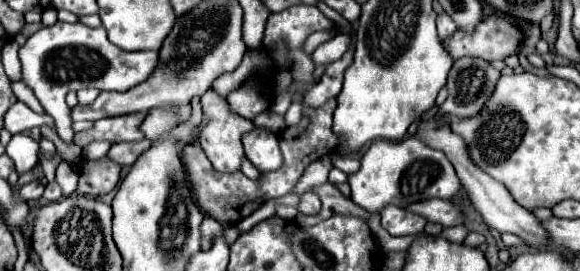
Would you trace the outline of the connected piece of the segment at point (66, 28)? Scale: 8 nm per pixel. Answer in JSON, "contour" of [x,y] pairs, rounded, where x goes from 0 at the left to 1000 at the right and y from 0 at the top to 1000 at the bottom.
{"contour":[[[105,85],[91,100],[71,100],[33,181],[36,299],[60,343],[78,417],[98,454],[98,491],[116,535],[126,528],[122,402],[112,395],[119,336],[164,321],[171,336],[222,336],[226,321],[253,299],[274,232],[274,188],[229,188],[219,196],[198,173],[178,100],[150,100],[143,85]]]}

